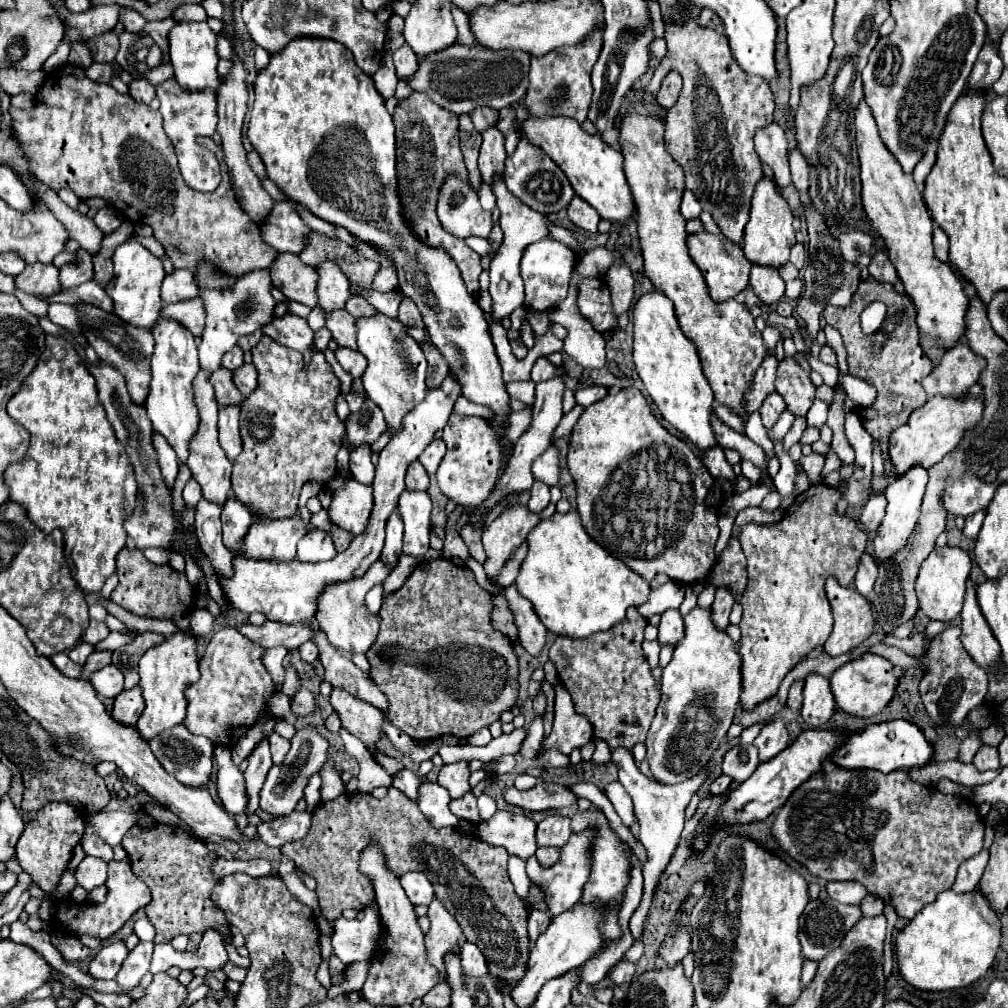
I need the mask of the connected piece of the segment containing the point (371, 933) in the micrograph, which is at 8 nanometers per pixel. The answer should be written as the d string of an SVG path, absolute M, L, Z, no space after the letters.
M374 901L367 905L362 919L334 919L332 949L344 965L354 961L370 961L372 953L376 951L378 937L380 914Z

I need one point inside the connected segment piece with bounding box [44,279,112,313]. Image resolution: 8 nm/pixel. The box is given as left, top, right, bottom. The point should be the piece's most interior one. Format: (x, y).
(91, 292)

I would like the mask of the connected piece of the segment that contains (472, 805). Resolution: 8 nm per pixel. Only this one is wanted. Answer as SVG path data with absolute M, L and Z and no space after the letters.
M468 791L468 795L462 795L460 799L452 799L450 801L450 809L456 817L470 821L470 823L482 823L480 815L478 815L478 807L476 807L476 797L472 791Z

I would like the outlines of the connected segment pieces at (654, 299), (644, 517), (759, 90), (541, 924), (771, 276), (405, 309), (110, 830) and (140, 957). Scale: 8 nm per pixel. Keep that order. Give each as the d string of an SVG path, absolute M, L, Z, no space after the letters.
M662 291L642 295L634 305L634 365L636 371L656 403L660 415L690 439L700 451L716 447L716 437L710 425L714 411L714 395L702 373L700 359L692 341L680 331L672 301Z
M622 387L618 393L610 393L584 409L572 429L568 469L576 483L582 525L610 555L624 561L646 581L652 581L658 573L666 573L682 585L706 579L716 561L714 545L718 539L718 511L704 505L714 479L690 447L658 423L646 397L636 387Z
M680 7L680 15L686 19L684 27L666 25L666 43L668 55L660 61L654 75L666 75L670 69L678 71L684 85L680 91L680 99L672 109L666 111L666 147L668 153L680 163L684 169L684 185L688 191L696 195L702 209L712 215L722 235L734 243L742 241L744 227L748 223L750 199L756 183L764 177L762 161L754 151L754 133L760 127L768 127L772 123L774 113L774 95L768 83L756 75L748 75L732 57L726 35L716 33L714 29L702 29L698 23Z
M532 909L528 915L528 937L530 941L536 941L540 933L546 931L546 927L550 925L550 915L538 909Z
M752 265L750 287L762 305L774 305L784 295L784 281L774 267Z
M404 297L402 303L400 303L400 315L398 315L398 319L400 319L400 323L404 323L408 327L420 327L420 329L424 329L422 315L420 315L416 303L412 299L408 299L408 297Z
M98 811L90 817L90 823L100 833L100 837L110 845L116 847L122 837L128 833L130 827L138 823L138 813L126 813L126 811Z
M140 941L130 953L128 957L124 959L122 963L122 969L120 973L116 975L116 981L118 985L122 987L134 987L140 983L140 979L148 973L150 969L150 959L152 959L152 945L154 943L146 943L146 941Z

